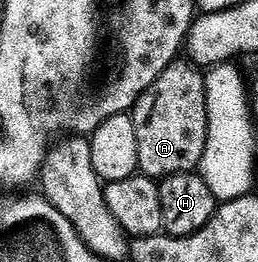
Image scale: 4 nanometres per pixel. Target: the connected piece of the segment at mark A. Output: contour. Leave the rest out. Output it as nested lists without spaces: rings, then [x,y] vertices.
[[[178,58],[159,74],[155,83],[145,91],[131,109],[135,126],[135,142],[139,142],[140,175],[152,178],[178,176],[184,172],[196,173],[201,166],[207,140],[207,94],[205,93],[206,73],[185,58]]]

